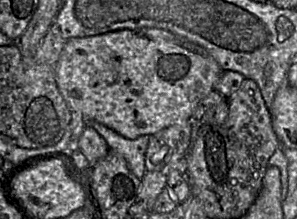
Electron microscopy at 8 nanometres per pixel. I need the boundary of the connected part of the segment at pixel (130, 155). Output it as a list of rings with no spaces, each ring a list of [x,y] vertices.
[[[86,121],[86,125],[95,129],[108,143],[110,150],[119,153],[126,161],[132,173],[142,179],[147,170],[145,153],[151,135],[142,135],[136,139],[127,139],[114,130],[96,121]]]

